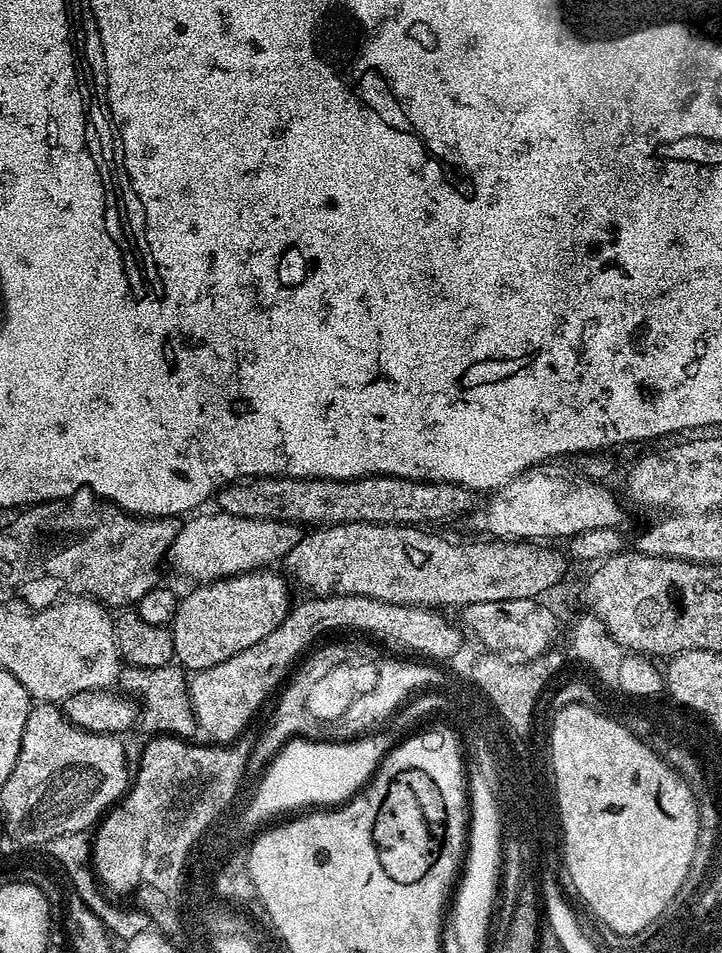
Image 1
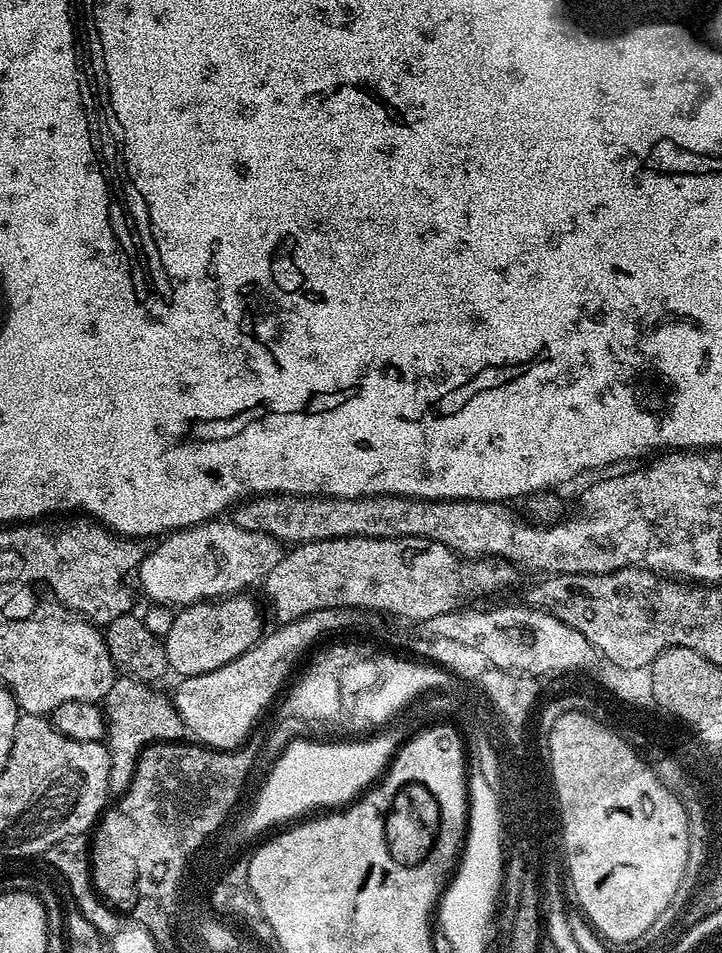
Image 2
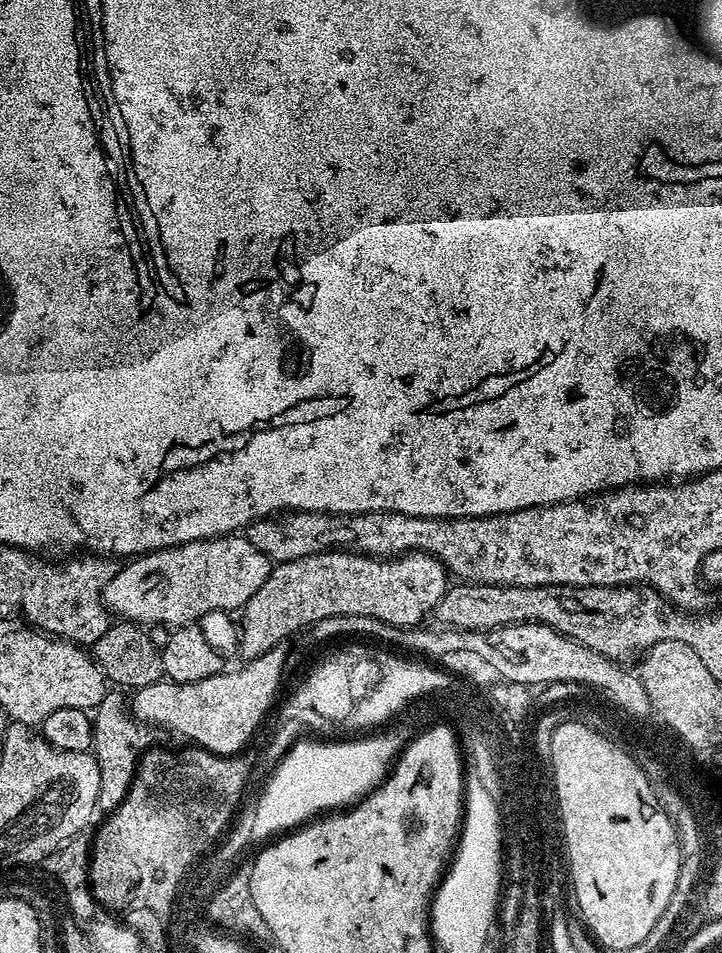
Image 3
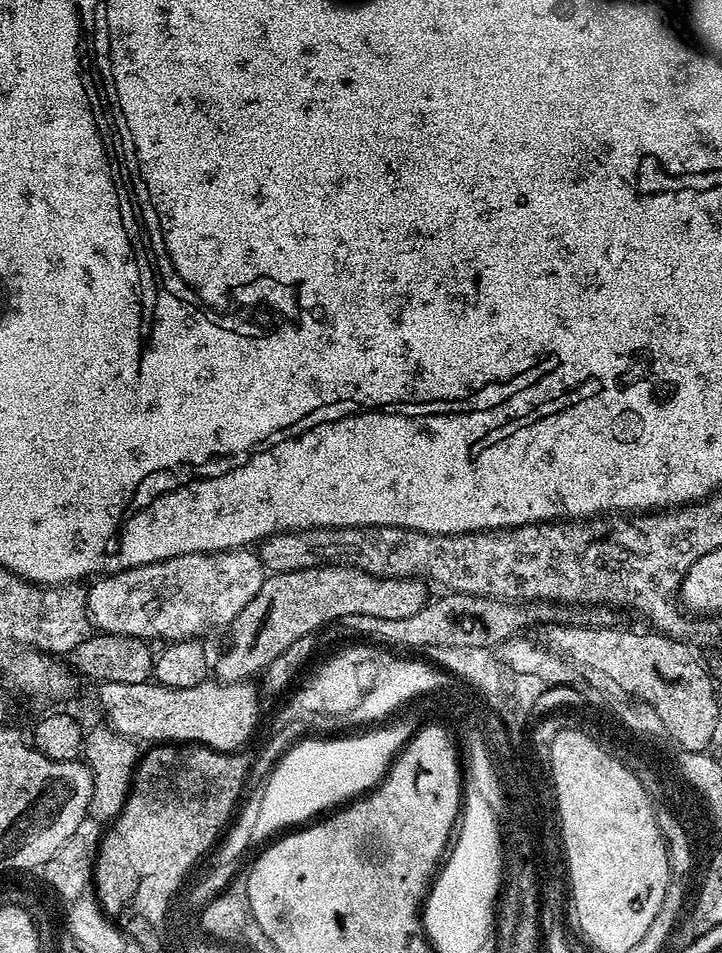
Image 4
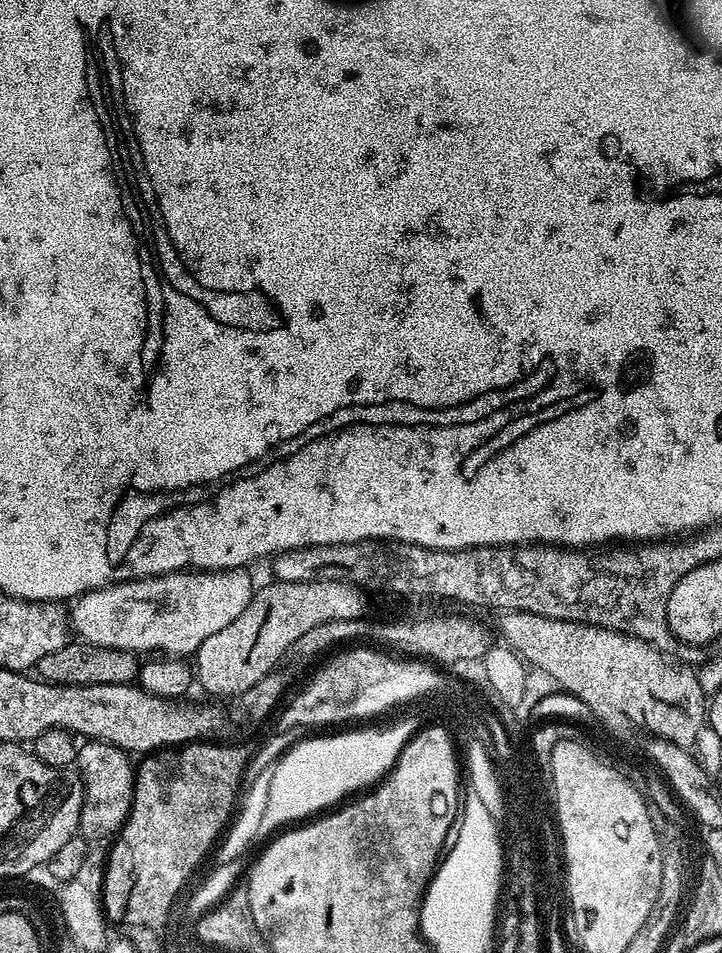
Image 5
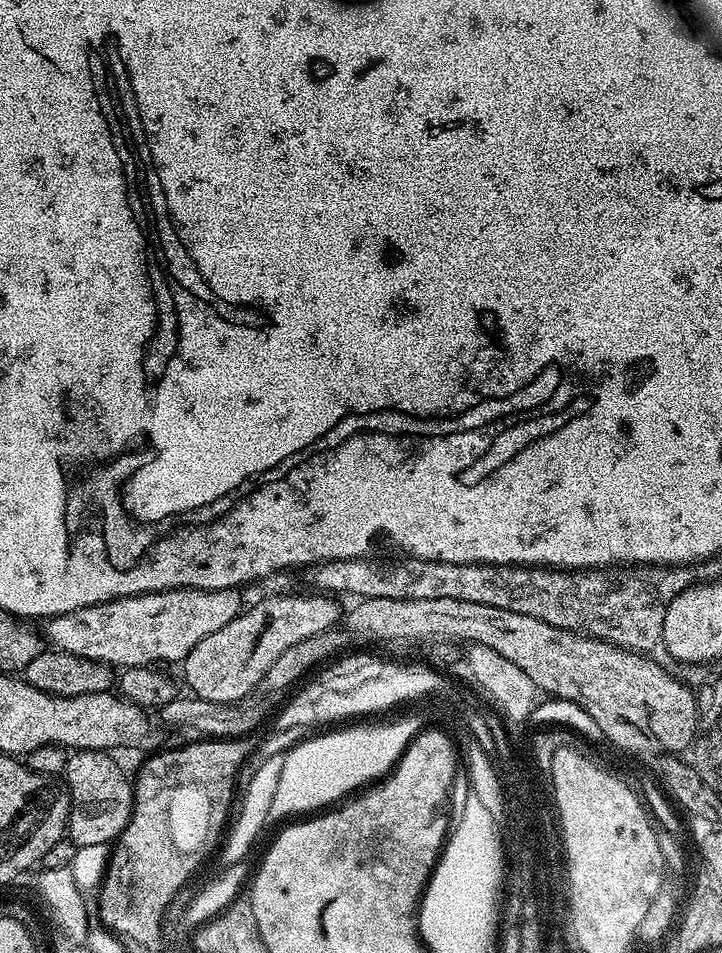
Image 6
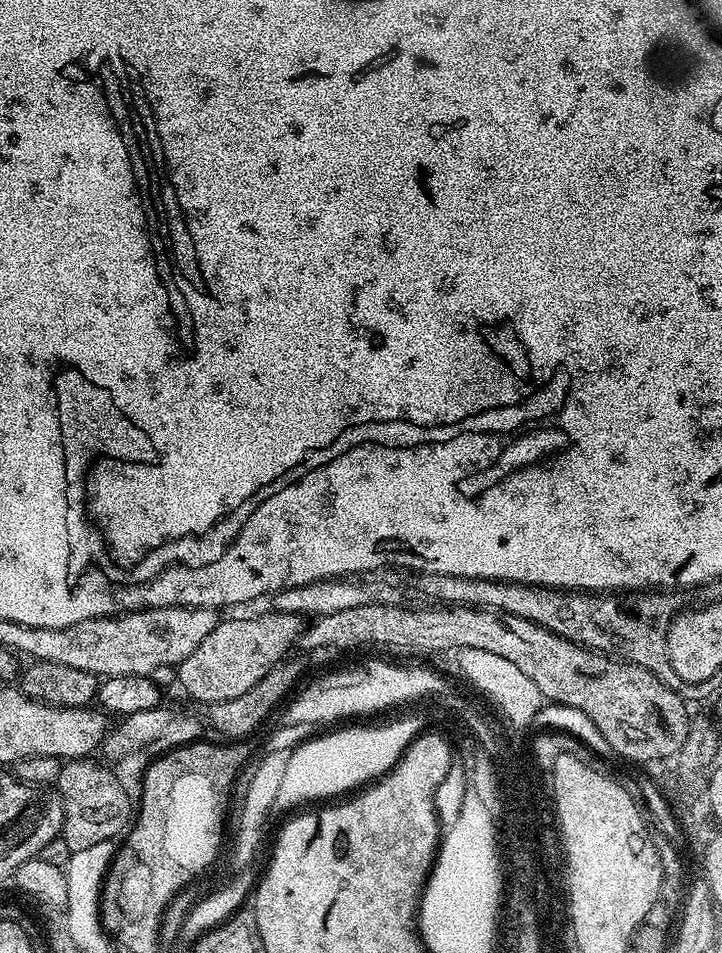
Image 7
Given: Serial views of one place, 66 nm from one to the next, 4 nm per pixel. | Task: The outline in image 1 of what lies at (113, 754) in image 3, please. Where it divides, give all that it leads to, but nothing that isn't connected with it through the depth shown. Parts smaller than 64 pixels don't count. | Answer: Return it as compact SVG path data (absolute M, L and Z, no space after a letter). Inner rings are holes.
M121 667L118 688L123 695L138 702L140 707L138 720L142 728L144 724L145 730L152 732L148 734L167 734L177 738L192 738L195 737L192 735L197 735L196 715L194 714L192 703L188 697L186 676L179 667Z

